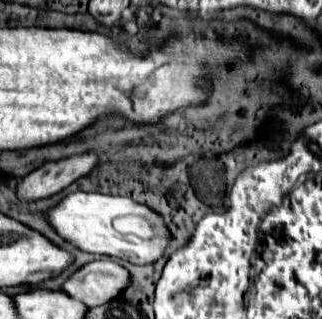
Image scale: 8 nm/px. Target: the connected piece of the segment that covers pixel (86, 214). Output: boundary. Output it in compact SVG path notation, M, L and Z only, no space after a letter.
M76 191L66 195L56 207L50 207L46 221L66 243L80 251L118 257L134 265L154 263L162 255L166 241L170 241L170 233L166 233L162 217L144 205L134 203L130 197Z

